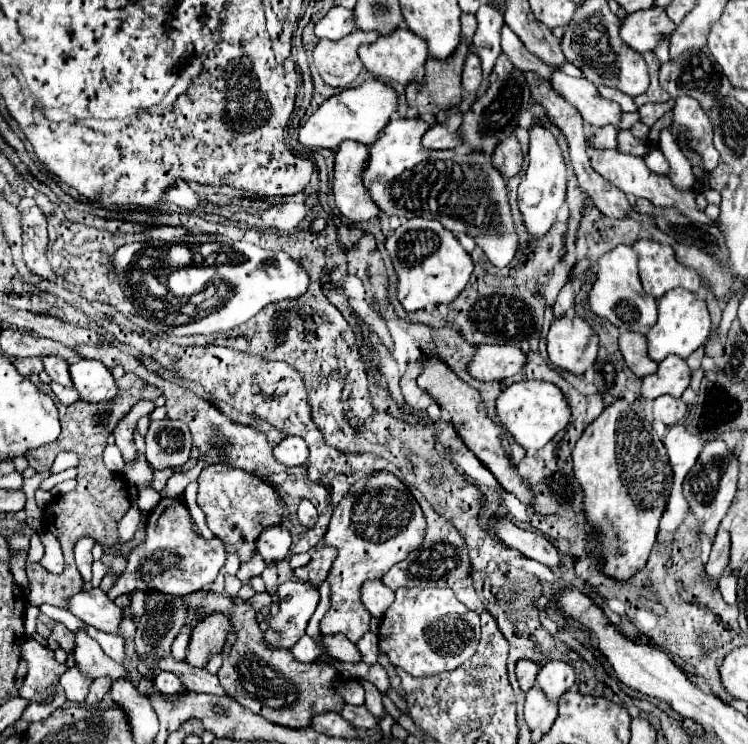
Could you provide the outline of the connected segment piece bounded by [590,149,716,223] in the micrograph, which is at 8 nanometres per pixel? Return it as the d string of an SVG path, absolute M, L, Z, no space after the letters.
M602 149L602 151L592 151L590 155L590 161L592 161L592 167L596 173L600 173L604 179L608 179L612 185L616 185L620 191L624 191L626 195L634 195L634 197L646 197L650 199L654 205L670 205L670 207L676 207L680 209L686 217L690 217L692 221L698 221L698 223L716 223L712 219L708 219L698 207L696 207L696 201L694 201L694 193L692 191L678 191L676 187L672 187L670 179L666 175L656 175L652 173L646 165L644 165L644 159L642 157L636 157L636 155L626 155L626 153L620 153L616 149Z

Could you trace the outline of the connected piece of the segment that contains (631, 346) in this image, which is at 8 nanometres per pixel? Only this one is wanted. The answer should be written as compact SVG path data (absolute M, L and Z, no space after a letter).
M622 333L618 337L618 347L622 351L622 357L628 365L628 369L636 375L636 377L644 377L656 371L658 363L654 363L652 359L648 359L646 353L646 339L640 333Z

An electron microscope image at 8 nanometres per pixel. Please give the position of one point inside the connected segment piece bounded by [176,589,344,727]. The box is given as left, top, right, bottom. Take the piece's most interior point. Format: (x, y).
(268, 682)

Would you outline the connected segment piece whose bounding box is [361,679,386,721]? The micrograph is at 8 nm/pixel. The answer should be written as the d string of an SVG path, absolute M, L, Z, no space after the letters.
M361 679L362 686L365 690L365 703L366 709L378 719L382 721L386 717L386 709L384 709L384 703L382 703L382 695L380 691L374 687L374 685L364 679Z

